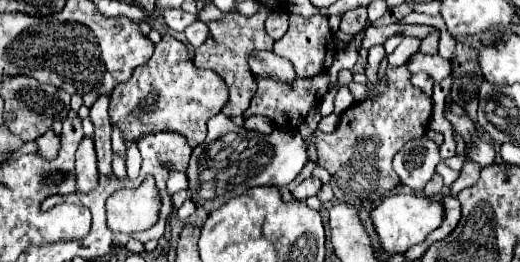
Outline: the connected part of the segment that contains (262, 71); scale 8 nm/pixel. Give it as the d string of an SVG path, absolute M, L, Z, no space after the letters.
M254 51L254 55L248 59L248 65L256 77L272 77L288 83L296 79L292 63L284 57L274 55L272 51Z

